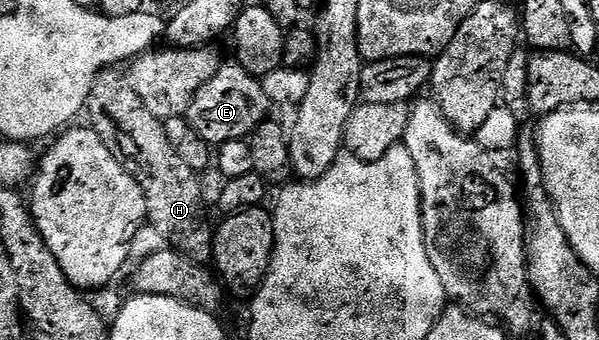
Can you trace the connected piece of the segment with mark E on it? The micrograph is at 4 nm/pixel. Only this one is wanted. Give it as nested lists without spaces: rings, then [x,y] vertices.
[[[235,60],[225,61],[218,72],[188,103],[188,122],[209,144],[229,142],[235,138],[247,139],[253,130],[269,117],[268,110],[273,104],[266,96],[260,79],[256,78],[246,68],[242,68]]]

